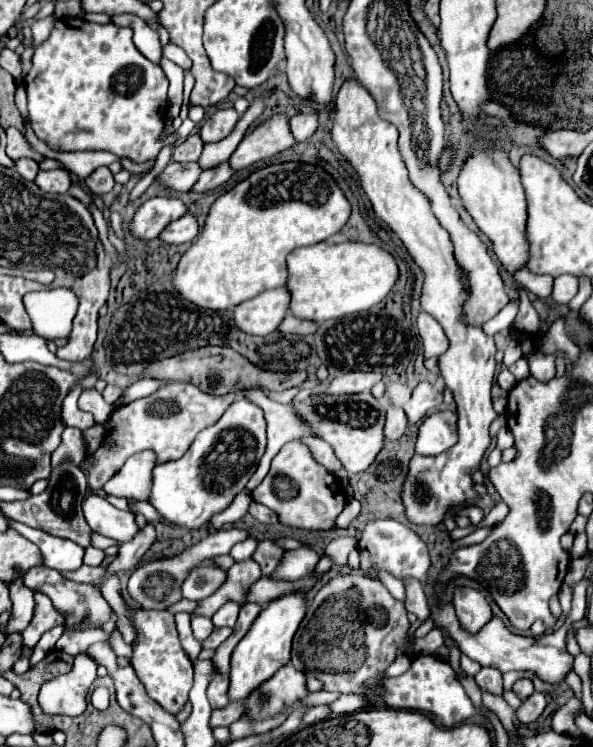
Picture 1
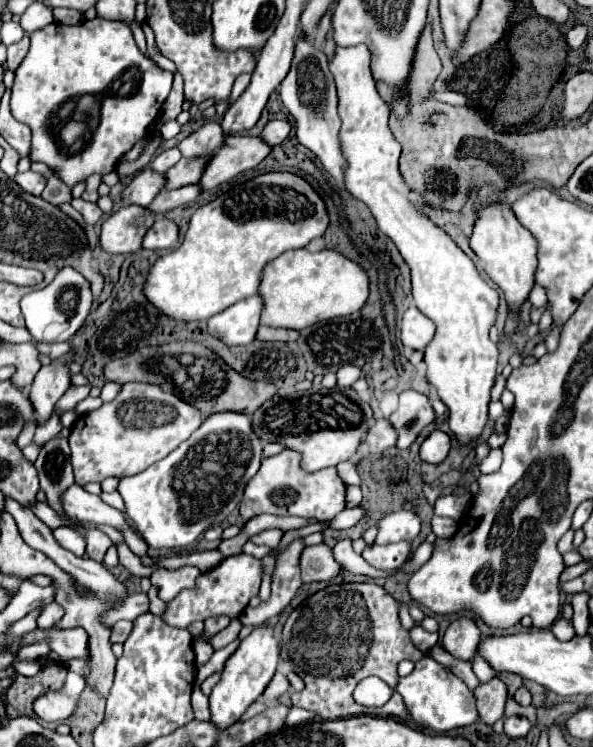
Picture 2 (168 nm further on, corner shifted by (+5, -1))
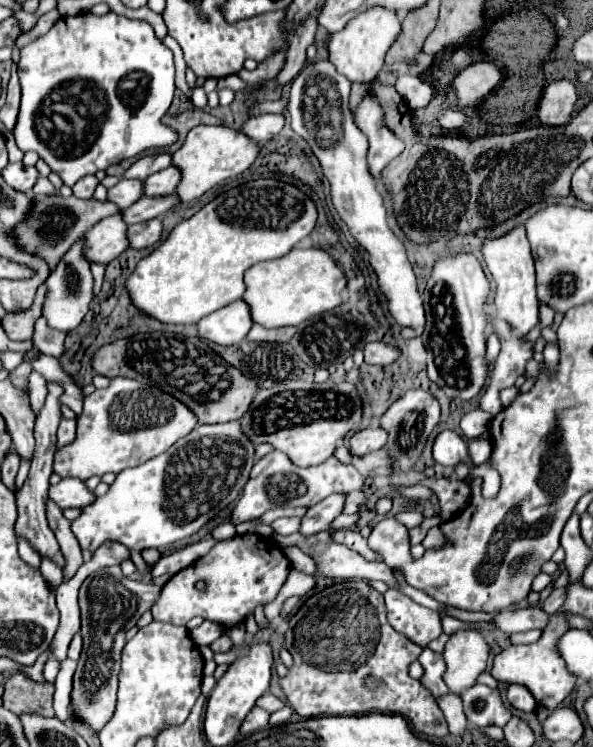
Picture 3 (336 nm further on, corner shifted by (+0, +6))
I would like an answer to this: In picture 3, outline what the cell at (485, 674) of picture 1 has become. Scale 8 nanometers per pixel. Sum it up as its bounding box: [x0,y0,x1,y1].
[462,683,512,729]

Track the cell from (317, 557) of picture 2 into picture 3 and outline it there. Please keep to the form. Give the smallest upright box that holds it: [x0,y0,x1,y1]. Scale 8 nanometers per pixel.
[274,531,398,589]

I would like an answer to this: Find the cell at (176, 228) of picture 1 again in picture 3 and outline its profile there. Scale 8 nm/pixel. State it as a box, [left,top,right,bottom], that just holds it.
[126,219,162,249]

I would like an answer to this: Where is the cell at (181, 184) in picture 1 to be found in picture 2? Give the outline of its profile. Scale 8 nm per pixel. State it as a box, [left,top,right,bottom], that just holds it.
[123,168,167,206]

